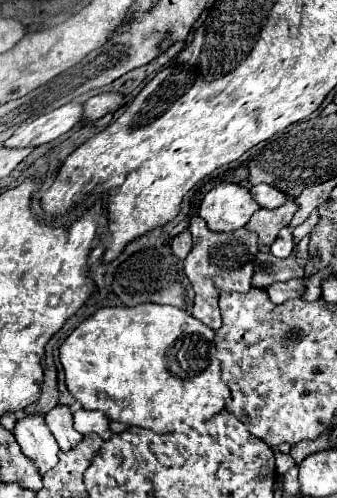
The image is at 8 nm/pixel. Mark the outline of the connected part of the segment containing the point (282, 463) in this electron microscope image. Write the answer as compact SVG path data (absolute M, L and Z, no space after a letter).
M279 450L275 452L275 460L277 460L275 464L277 464L277 472L279 472L279 474L285 474L291 466L295 466L295 460L293 460L289 454L283 454L283 452L279 452Z

